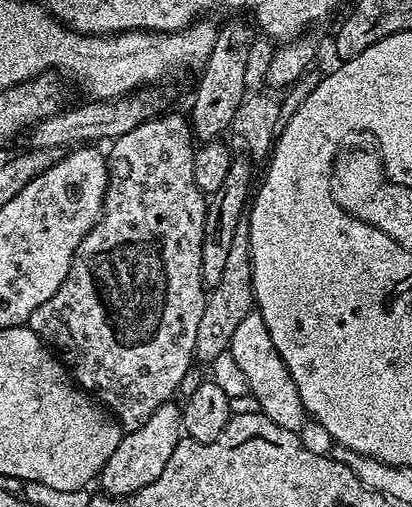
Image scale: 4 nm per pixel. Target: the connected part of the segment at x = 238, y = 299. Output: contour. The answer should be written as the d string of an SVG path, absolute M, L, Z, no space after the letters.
M246 212L241 215L239 224L236 225L223 276L220 277L219 284L207 292L204 314L196 327L194 358L199 364L211 365L218 355L229 350L237 326L244 321L244 317L253 312L254 286L251 277L250 231L251 219L249 212Z

